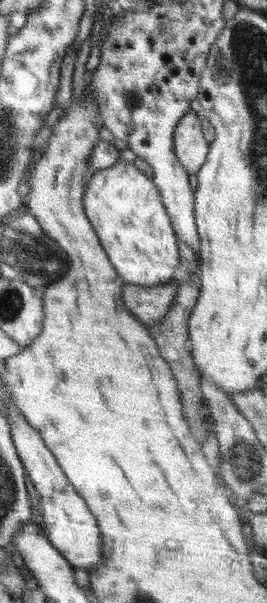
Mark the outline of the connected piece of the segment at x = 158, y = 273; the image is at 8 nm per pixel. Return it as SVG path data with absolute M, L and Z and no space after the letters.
M120 159L89 178L82 198L85 216L125 283L157 286L180 274L178 239L152 178L132 163Z

